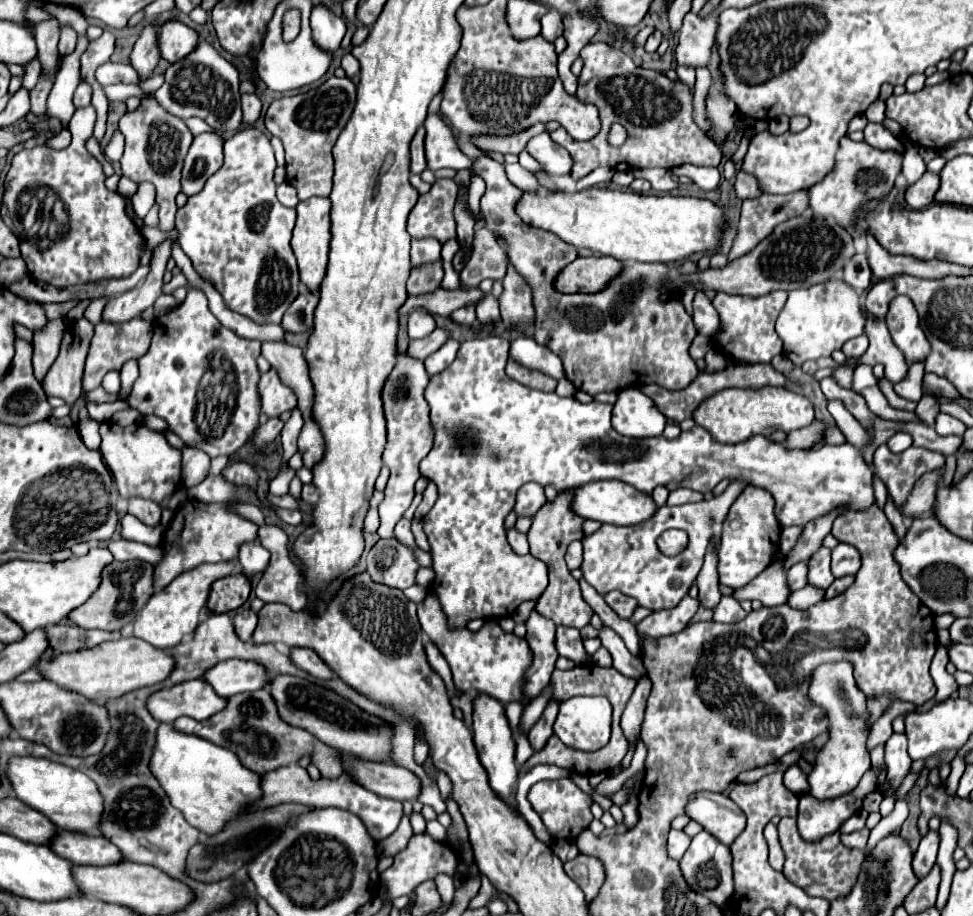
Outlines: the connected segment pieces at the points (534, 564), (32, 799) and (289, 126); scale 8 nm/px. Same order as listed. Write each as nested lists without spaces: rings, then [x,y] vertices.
[[[487,336],[487,338],[473,338],[473,340],[467,340],[461,344],[461,352],[457,352],[457,360],[445,368],[445,372],[439,372],[437,376],[431,376],[431,382],[425,390],[425,400],[429,402],[429,408],[431,408],[431,422],[433,422],[433,428],[435,428],[435,444],[433,444],[433,450],[421,460],[421,474],[425,478],[429,478],[431,482],[437,484],[439,488],[439,500],[437,504],[433,506],[431,514],[427,514],[423,518],[423,530],[429,538],[429,544],[431,544],[431,556],[433,556],[433,570],[435,570],[435,582],[433,582],[433,592],[437,594],[441,606],[443,606],[443,612],[447,614],[449,618],[449,624],[461,628],[465,626],[469,620],[473,618],[503,618],[503,616],[511,616],[517,606],[525,600],[537,600],[541,596],[541,592],[545,592],[547,588],[547,566],[533,558],[531,554],[525,554],[525,556],[519,556],[513,552],[513,548],[509,546],[507,542],[507,534],[505,534],[505,518],[507,514],[513,510],[513,498],[515,494],[519,492],[519,488],[527,482],[539,482],[541,486],[547,486],[547,484],[553,484],[557,488],[557,492],[561,490],[571,490],[571,488],[579,488],[579,486],[585,486],[589,482],[597,482],[597,480],[623,480],[631,486],[635,486],[637,490],[641,492],[647,492],[651,494],[655,486],[663,484],[667,486],[669,490],[675,490],[675,488],[691,488],[691,490],[697,490],[701,494],[711,494],[711,490],[723,480],[723,478],[745,478],[749,484],[757,484],[757,486],[763,486],[767,488],[773,498],[775,498],[775,504],[777,504],[777,518],[781,520],[783,526],[793,526],[793,524],[807,524],[811,520],[817,520],[821,516],[827,516],[831,510],[841,510],[841,512],[847,512],[847,510],[855,510],[855,512],[861,512],[861,510],[867,510],[875,504],[875,496],[873,496],[873,472],[871,472],[871,466],[865,462],[861,450],[857,450],[855,446],[851,444],[841,444],[841,446],[831,446],[831,444],[825,444],[821,448],[813,448],[809,452],[801,452],[801,450],[785,450],[781,444],[775,444],[771,442],[769,438],[765,436],[755,436],[753,440],[747,440],[747,442],[741,442],[741,444],[717,444],[709,432],[705,432],[701,426],[695,426],[693,430],[689,432],[681,432],[681,436],[677,440],[667,440],[663,436],[657,436],[657,438],[645,438],[645,440],[637,440],[637,438],[625,438],[621,434],[617,434],[611,426],[611,410],[613,408],[611,404],[603,404],[603,402],[591,402],[591,404],[581,404],[579,400],[575,398],[561,398],[553,392],[541,392],[541,390],[533,390],[533,388],[527,388],[515,380],[511,380],[507,374],[505,374],[505,364],[507,364],[507,354],[509,354],[509,340],[505,336]]]
[[[13,758],[7,774],[15,796],[29,808],[45,814],[57,828],[73,832],[99,832],[105,800],[97,790],[97,784],[93,784],[93,780],[89,780],[83,772],[47,758]]]
[[[331,76],[315,90],[279,98],[269,106],[265,126],[285,146],[287,182],[293,184],[293,188],[297,190],[299,200],[309,200],[313,196],[327,198],[331,194],[333,178],[331,148],[335,146],[341,130],[349,122],[355,108],[355,100],[357,100],[355,84],[349,78]]]

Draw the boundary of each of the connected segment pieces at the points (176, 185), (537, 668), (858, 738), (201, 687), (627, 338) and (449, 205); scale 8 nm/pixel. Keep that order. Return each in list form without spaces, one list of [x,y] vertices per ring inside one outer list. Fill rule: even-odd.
[[[145,98],[135,112],[125,112],[119,118],[119,130],[125,136],[125,152],[121,158],[123,176],[141,184],[151,182],[157,190],[155,202],[159,206],[159,224],[161,232],[175,230],[175,196],[181,192],[181,170],[187,150],[191,146],[191,132],[187,130],[185,122],[169,112],[165,112],[153,98]]]
[[[531,612],[525,638],[533,650],[533,668],[529,668],[529,676],[525,678],[525,692],[529,692],[529,698],[535,698],[549,684],[559,658],[555,648],[555,622]]]
[[[845,662],[825,664],[817,668],[817,672],[813,672],[809,696],[815,700],[815,704],[821,704],[829,712],[831,720],[831,740],[819,750],[817,762],[813,764],[813,772],[809,776],[809,784],[815,798],[833,800],[855,790],[863,774],[871,768],[869,752],[865,748],[867,740],[865,720],[869,716],[865,712],[865,696],[861,696],[861,690],[857,690],[851,664]]]
[[[201,678],[155,692],[149,698],[147,708],[159,722],[173,724],[181,716],[207,720],[215,712],[221,712],[227,702],[227,698],[217,696],[213,686],[209,686],[207,680]]]
[[[483,156],[473,162],[473,168],[477,168],[477,174],[487,182],[487,190],[481,198],[481,210],[485,212],[487,228],[493,230],[495,234],[501,232],[500,243],[507,250],[509,262],[517,268],[517,272],[529,282],[533,290],[533,308],[535,308],[533,338],[537,340],[537,344],[547,346],[551,352],[555,352],[561,358],[565,374],[577,390],[583,390],[591,396],[599,392],[621,390],[627,386],[639,388],[643,384],[659,384],[669,390],[681,390],[687,388],[697,378],[699,370],[693,358],[689,356],[689,346],[697,336],[697,328],[693,324],[693,318],[685,312],[681,304],[681,296],[669,292],[669,280],[675,278],[675,272],[671,268],[667,268],[665,264],[643,264],[643,262],[623,264],[623,270],[603,290],[595,294],[577,294],[577,300],[557,300],[557,292],[553,290],[553,276],[559,272],[559,264],[571,264],[579,256],[577,248],[563,242],[553,232],[543,232],[541,228],[529,226],[517,216],[515,208],[523,192],[507,180],[503,164]]]
[[[437,178],[427,194],[421,194],[413,206],[407,222],[407,232],[413,238],[433,236],[441,244],[457,238],[457,224],[453,218],[453,206],[457,198],[457,184],[451,178]]]

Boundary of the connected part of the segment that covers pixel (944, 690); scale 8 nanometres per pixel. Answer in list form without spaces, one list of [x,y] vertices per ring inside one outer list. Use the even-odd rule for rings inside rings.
[[[937,646],[937,652],[935,652],[935,658],[931,662],[931,676],[935,680],[935,686],[937,686],[937,696],[929,702],[925,702],[923,706],[917,706],[917,710],[913,712],[925,712],[929,710],[933,704],[937,702],[943,702],[945,698],[949,698],[955,690],[957,690],[957,682],[955,678],[945,670],[949,658],[947,658],[947,650],[943,650],[943,646]]]

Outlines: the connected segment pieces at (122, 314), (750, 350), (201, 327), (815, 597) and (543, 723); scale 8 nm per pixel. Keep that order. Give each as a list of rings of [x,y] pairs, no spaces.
[[[165,240],[157,248],[153,248],[147,278],[141,280],[141,284],[137,284],[135,288],[123,292],[121,296],[111,298],[109,304],[105,306],[103,320],[125,322],[125,320],[139,316],[145,308],[155,304],[155,300],[163,294],[163,290],[161,290],[163,272],[165,272],[167,260],[171,258],[171,250],[173,250],[173,240]]]
[[[717,292],[717,296],[713,298],[713,306],[719,312],[721,326],[717,330],[717,336],[713,336],[713,348],[743,364],[769,364],[773,356],[783,352],[783,342],[775,332],[775,320],[785,300],[787,292],[769,292],[761,298]]]
[[[189,288],[187,298],[175,310],[153,320],[153,340],[145,356],[139,358],[139,378],[127,396],[109,394],[101,386],[83,394],[81,402],[103,404],[123,400],[143,416],[155,414],[193,448],[201,448],[211,458],[235,454],[253,434],[259,422],[257,408],[257,358],[259,340],[247,340],[225,328],[207,308],[201,290]]]
[[[809,584],[809,586],[793,592],[793,596],[789,598],[789,606],[799,608],[799,610],[807,610],[807,608],[815,606],[815,604],[817,604],[819,600],[823,600],[823,598],[825,598],[825,590],[819,588],[819,586]]]
[[[549,700],[549,704],[543,710],[541,718],[531,726],[531,730],[529,730],[529,742],[533,742],[535,750],[545,746],[545,742],[551,738],[551,734],[553,734],[551,726],[553,726],[553,720],[555,720],[557,712],[559,712],[559,700]]]

